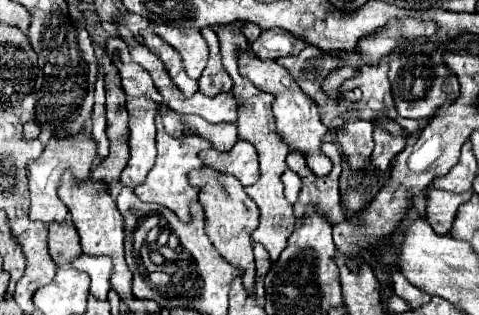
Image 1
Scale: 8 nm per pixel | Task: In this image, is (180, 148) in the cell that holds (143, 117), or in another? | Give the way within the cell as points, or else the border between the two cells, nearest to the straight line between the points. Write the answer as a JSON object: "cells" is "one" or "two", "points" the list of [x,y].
{"cells":"two","points":[[134,190],[138,188],[138,185],[143,185],[146,182],[148,173],[152,170],[157,157],[155,118],[159,114]]}

